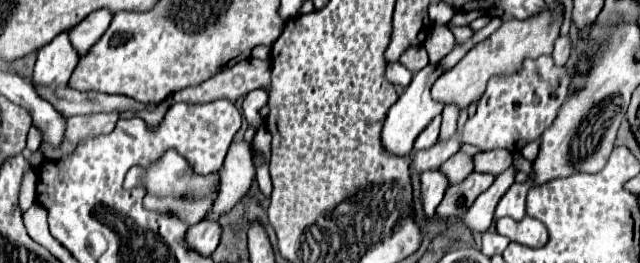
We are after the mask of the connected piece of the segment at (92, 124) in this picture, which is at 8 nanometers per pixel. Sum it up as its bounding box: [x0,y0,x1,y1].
[42,113,120,161]

